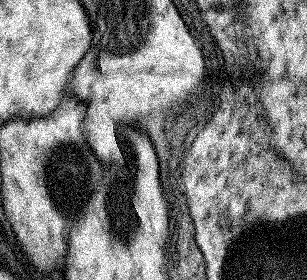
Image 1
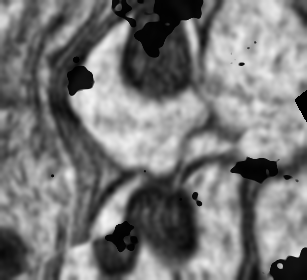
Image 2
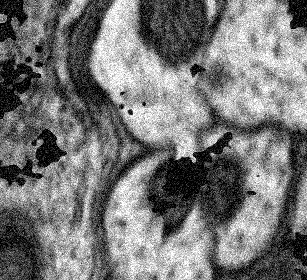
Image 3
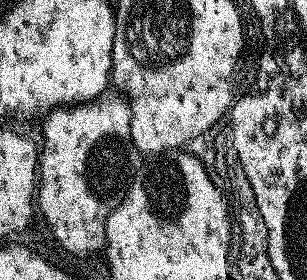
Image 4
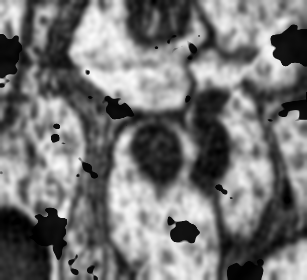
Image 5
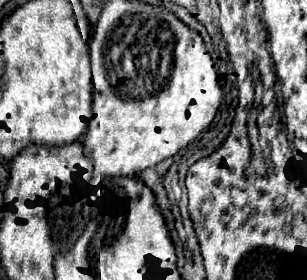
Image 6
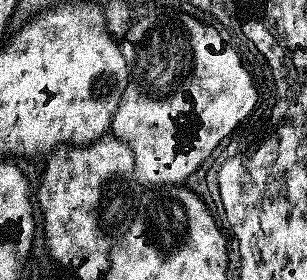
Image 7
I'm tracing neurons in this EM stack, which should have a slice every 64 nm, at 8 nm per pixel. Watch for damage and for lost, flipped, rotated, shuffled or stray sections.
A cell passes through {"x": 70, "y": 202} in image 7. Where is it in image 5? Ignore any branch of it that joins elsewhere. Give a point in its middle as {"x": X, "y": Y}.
{"x": 219, "y": 132}

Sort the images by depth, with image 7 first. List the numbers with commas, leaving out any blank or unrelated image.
7, 3, 2, 6, 4, 1, 5

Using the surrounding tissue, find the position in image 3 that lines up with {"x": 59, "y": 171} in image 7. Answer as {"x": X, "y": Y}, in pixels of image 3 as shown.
{"x": 275, "y": 154}

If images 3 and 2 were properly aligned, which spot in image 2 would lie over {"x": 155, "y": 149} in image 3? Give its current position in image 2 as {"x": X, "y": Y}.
{"x": 130, "y": 177}

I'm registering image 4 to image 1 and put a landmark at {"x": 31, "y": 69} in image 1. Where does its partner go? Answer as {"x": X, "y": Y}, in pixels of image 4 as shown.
{"x": 67, "y": 51}

